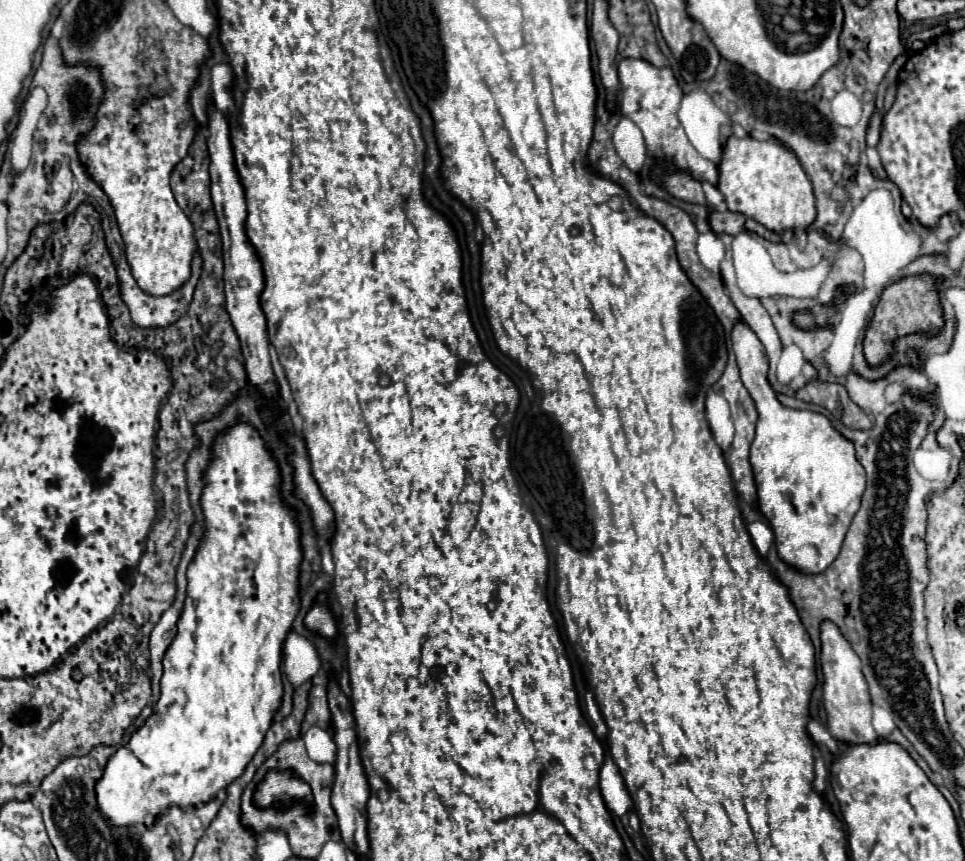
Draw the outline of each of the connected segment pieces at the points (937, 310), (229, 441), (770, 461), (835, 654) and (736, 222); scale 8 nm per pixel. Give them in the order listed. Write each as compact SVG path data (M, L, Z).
M928 276L904 278L894 282L882 292L882 300L874 308L874 318L866 330L864 338L864 354L870 364L882 362L892 352L892 342L900 334L910 332L932 332L942 326L942 308L936 296L936 282Z
M238 424L224 434L218 436L212 452L212 464L206 470L206 488L202 492L202 510L204 510L204 520L206 520L206 532L204 540L188 566L188 596L184 604L184 612L178 620L178 634L174 642L170 644L166 656L164 656L164 676L162 676L162 694L158 704L154 706L152 716L132 734L130 742L126 746L120 746L106 762L104 774L96 780L96 802L98 802L98 812L102 820L108 826L116 828L126 828L126 826L136 826L144 824L146 816L160 816L162 812L168 812L172 806L180 808L194 808L198 804L206 804L212 798L218 796L220 790L228 788L236 778L242 776L244 768L248 762L254 758L256 750L262 746L266 730L272 724L274 712L282 704L282 674L280 674L280 662L282 662L282 644L290 632L290 626L294 622L294 616L300 608L298 600L298 560L302 558L302 552L298 548L298 526L296 526L296 514L290 512L278 498L278 466L272 460L270 452L264 448L260 436L256 434L254 428L248 424Z
M742 322L736 324L732 330L732 344L738 360L738 368L742 372L742 382L746 384L746 390L750 392L756 410L758 410L758 422L756 422L756 438L750 448L750 464L754 470L754 480L758 488L758 500L762 492L762 504L760 510L770 522L776 538L776 550L780 558L804 572L804 574L822 574L840 554L846 530L850 526L852 516L860 508L860 498L866 488L866 472L864 466L856 458L854 442L844 438L832 422L812 410L794 410L784 406L768 382L768 356L762 348L760 340L754 336L754 332Z
M824 620L820 624L820 640L822 640L822 650L820 650L820 666L824 674L822 682L822 696L824 696L824 708L828 714L828 732L836 740L844 740L850 744L874 744L878 742L878 736L872 728L872 702L868 694L868 684L862 674L862 662L850 642L844 638L840 628Z
M712 212L710 214L710 228L716 232L716 234L740 234L744 230L744 224L746 224L746 216L744 214L738 214L738 212Z

